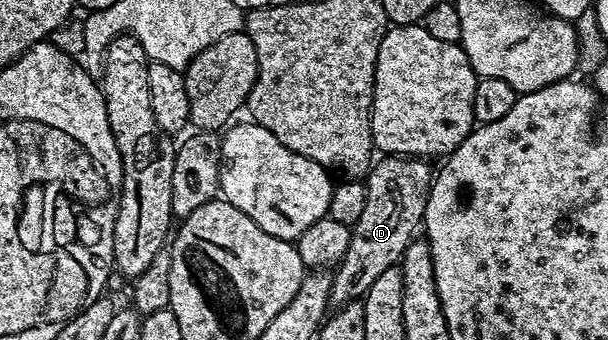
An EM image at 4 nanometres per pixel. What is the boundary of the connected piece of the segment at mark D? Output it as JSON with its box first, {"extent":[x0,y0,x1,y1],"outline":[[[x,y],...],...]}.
{"extent":[329,154,434,305],"outline":[[[384,154],[369,168],[363,181],[366,207],[362,209],[358,222],[351,227],[350,246],[344,259],[332,272],[329,305],[357,303],[385,270],[399,265],[406,246],[410,246],[424,222],[426,202],[434,179],[434,168],[428,164],[431,163],[419,156]]]}

